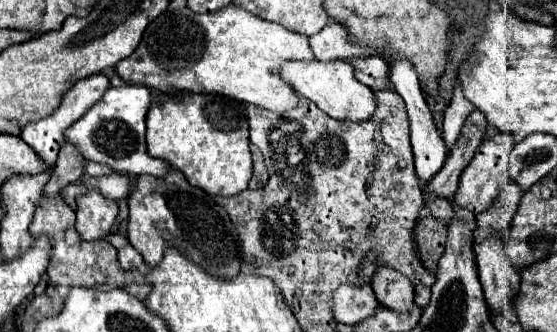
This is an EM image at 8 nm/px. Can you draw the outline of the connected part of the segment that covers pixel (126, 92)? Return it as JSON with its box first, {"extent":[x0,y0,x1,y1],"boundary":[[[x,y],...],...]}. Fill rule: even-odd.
{"extent":[65,84,169,178],"boundary":[[[123,84],[109,88],[99,102],[95,102],[75,124],[65,130],[65,140],[71,142],[87,160],[109,166],[115,172],[123,174],[149,174],[163,178],[169,170],[169,164],[155,160],[147,154],[145,148],[145,114],[151,106],[151,94],[147,86],[141,84]]]}

